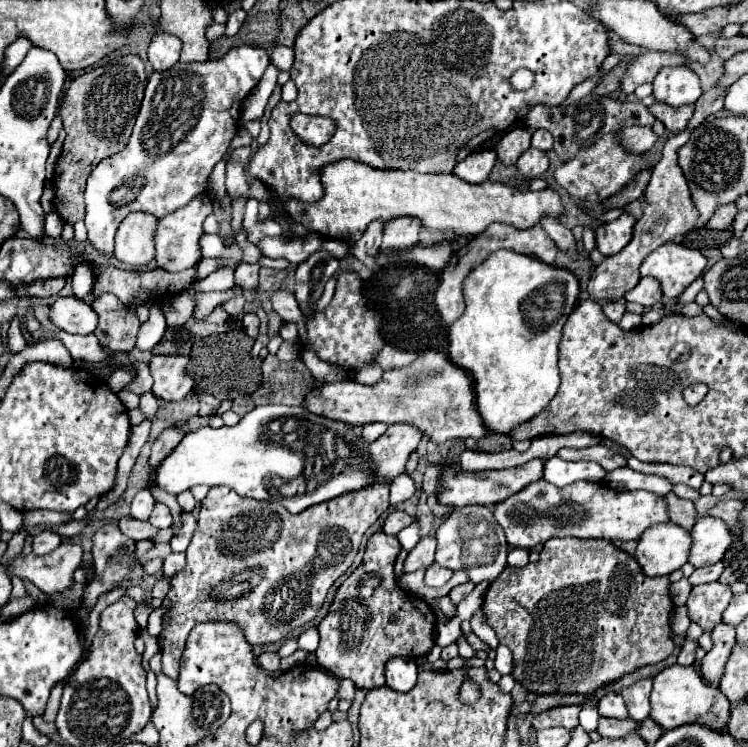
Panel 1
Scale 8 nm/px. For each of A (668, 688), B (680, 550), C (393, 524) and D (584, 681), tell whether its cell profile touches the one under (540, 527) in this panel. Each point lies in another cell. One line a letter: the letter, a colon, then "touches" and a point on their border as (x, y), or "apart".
A: apart
B: touches (651, 527)
C: apart
D: touches (577, 537)

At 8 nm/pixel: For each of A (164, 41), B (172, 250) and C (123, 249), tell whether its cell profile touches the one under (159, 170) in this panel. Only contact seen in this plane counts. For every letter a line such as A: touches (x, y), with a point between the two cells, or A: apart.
A: touches (166, 68)
B: touches (182, 206)
C: touches (124, 218)

